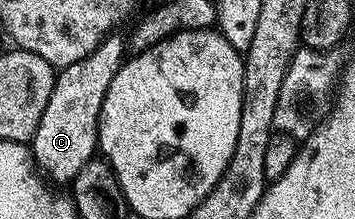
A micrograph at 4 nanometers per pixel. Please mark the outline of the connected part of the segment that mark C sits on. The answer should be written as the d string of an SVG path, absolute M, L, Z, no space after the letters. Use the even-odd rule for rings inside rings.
M114 38L103 39L102 44L89 57L57 72L52 97L48 97L48 109L44 109L44 117L40 117L40 125L32 140L34 160L51 180L66 184L73 181L76 173L80 173L85 163L95 156L102 102L108 93L108 85L112 85L112 77L116 77L124 59L123 40L121 43Z

